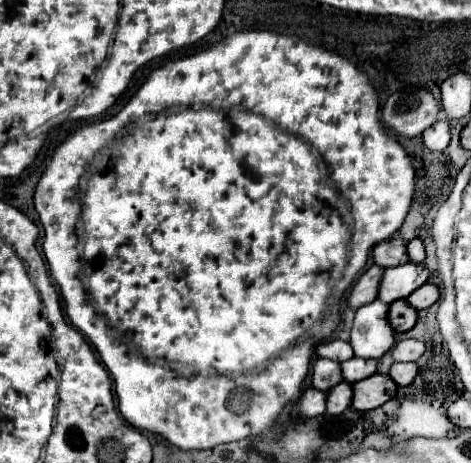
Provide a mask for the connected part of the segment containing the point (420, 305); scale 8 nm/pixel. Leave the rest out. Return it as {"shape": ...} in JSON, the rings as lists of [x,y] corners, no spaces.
{"shape":[[[422,284],[418,290],[414,290],[414,294],[410,294],[410,300],[408,304],[414,308],[414,310],[426,310],[430,308],[434,302],[438,300],[438,288],[434,284]]]}

